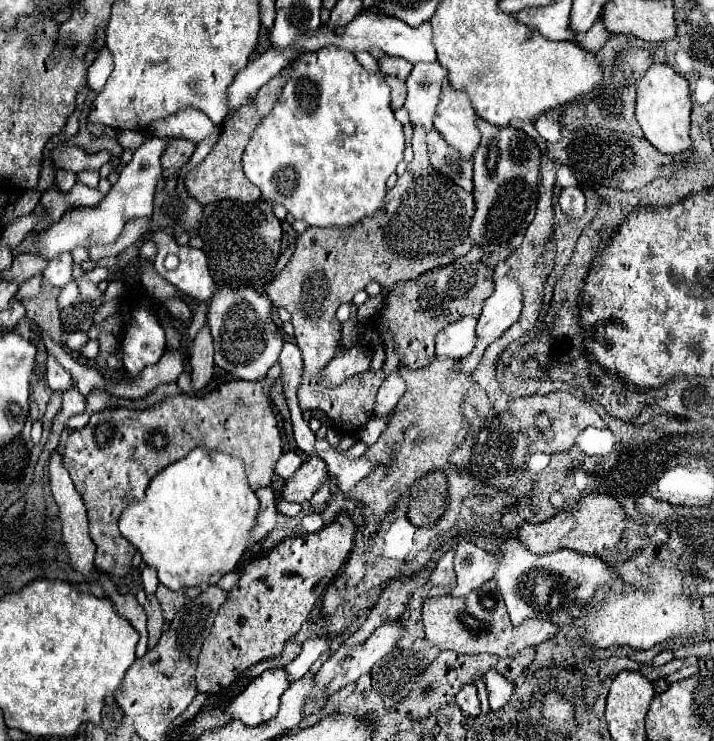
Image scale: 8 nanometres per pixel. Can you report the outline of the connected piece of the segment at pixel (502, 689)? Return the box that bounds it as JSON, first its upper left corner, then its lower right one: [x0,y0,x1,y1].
[484,669,512,709]

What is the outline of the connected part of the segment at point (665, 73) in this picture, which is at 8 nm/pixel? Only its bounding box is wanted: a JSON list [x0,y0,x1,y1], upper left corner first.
[636,63,692,155]

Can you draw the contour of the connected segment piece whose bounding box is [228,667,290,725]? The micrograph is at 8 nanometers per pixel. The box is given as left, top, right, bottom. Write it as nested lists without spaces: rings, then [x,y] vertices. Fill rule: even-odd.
[[[284,667],[268,669],[230,703],[228,711],[232,719],[244,721],[244,725],[262,725],[278,713],[280,697],[288,689],[288,673]]]

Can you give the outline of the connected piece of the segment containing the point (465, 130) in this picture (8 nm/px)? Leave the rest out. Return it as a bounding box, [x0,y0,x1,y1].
[434,85,480,159]

